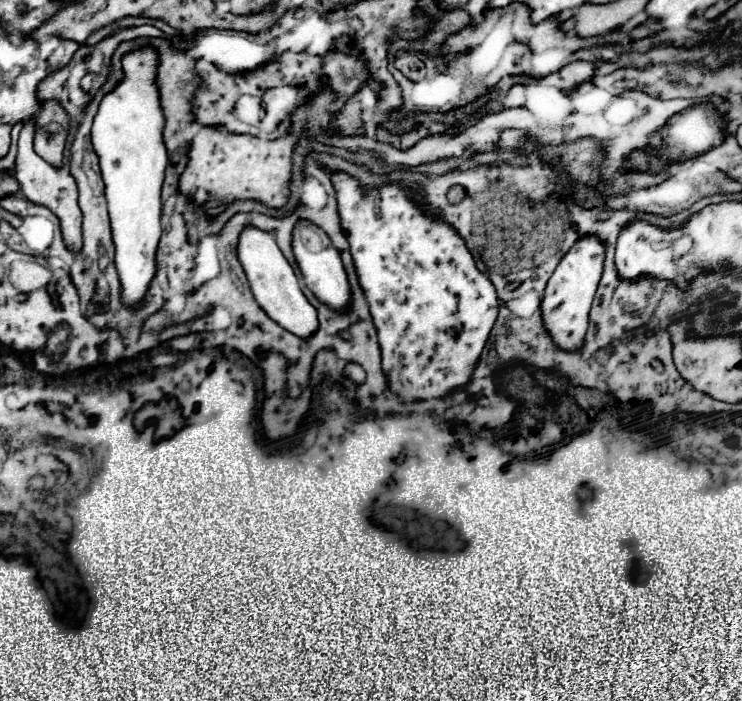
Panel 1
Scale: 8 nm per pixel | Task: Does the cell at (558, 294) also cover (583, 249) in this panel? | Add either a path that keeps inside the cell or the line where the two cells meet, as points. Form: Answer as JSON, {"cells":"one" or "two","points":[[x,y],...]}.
{"cells":"one","points":[[566,288]]}

